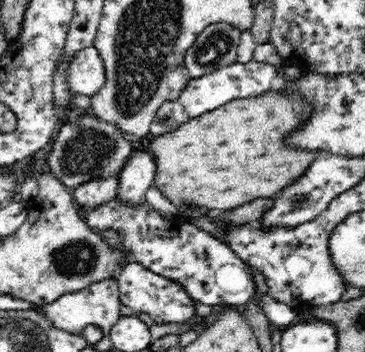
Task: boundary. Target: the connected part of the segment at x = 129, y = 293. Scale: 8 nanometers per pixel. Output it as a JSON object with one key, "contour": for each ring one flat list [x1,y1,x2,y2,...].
{"contour":[[130,261,122,267,116,277,121,304,133,309,134,313,146,318,149,323,164,325,167,323,186,324,196,317,195,300,190,297,180,282,168,279,162,274,146,269,140,262]]}

